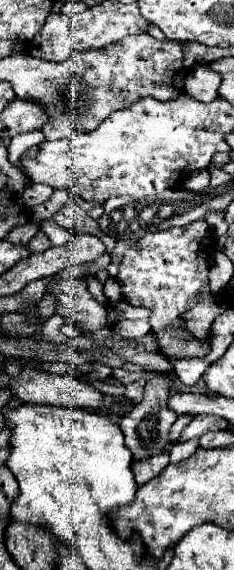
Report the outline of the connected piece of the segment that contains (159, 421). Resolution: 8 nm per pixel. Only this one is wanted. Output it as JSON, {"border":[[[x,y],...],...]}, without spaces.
{"border":[[[155,378],[149,380],[145,386],[145,398],[141,400],[139,406],[135,406],[135,410],[127,416],[123,416],[121,420],[121,430],[125,434],[125,446],[131,450],[133,460],[145,460],[151,458],[155,454],[161,454],[165,450],[169,450],[169,446],[173,444],[169,440],[169,430],[177,418],[177,414],[173,410],[167,408],[167,398],[169,398],[169,388],[171,388],[171,380],[167,378]]]}

